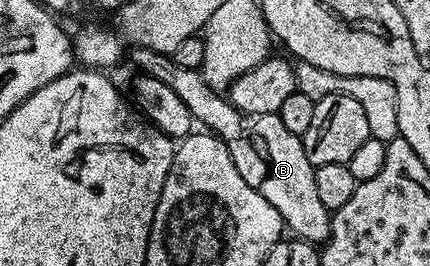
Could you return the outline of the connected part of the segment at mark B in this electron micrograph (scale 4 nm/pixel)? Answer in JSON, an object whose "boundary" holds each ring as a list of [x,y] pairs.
{"boundary":[[[145,46],[135,47],[131,51],[132,62],[143,73],[162,80],[162,84],[170,84],[174,92],[190,108],[193,119],[200,122],[205,131],[211,132],[220,138],[228,146],[230,156],[234,160],[234,168],[238,168],[238,176],[254,188],[274,208],[278,208],[280,217],[284,219],[285,227],[293,230],[295,237],[302,242],[323,244],[327,242],[332,227],[332,214],[322,204],[314,184],[314,172],[316,167],[310,164],[306,156],[304,139],[301,135],[290,132],[286,124],[282,124],[279,114],[262,114],[251,119],[249,126],[244,126],[245,119],[240,111],[232,107],[223,93],[212,90],[199,70],[190,68],[178,68],[178,64],[172,62],[171,57],[154,52]]]}

